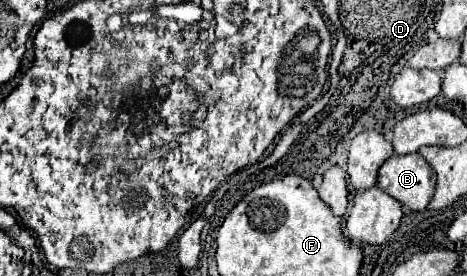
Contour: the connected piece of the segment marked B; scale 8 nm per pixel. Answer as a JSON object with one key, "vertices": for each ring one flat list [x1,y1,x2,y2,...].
{"vertices":[[420,154,390,156,378,172,378,186,412,212,420,212,434,196,436,176]]}

